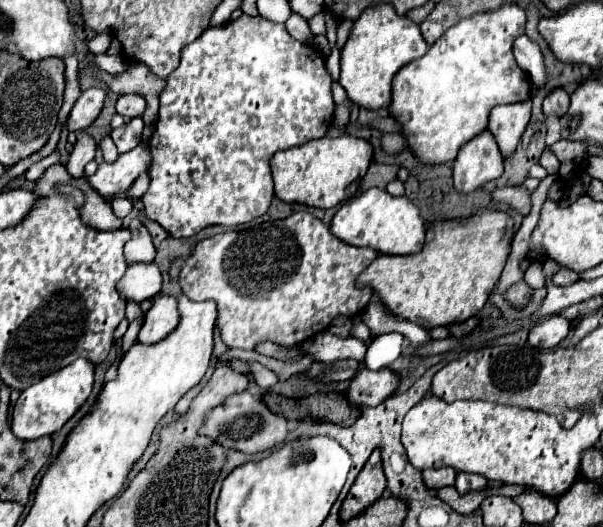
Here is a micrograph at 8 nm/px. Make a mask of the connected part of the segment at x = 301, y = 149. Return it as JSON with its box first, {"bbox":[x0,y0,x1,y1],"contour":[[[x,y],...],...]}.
{"bbox":[271,134,373,208],"contour":[[[343,134],[337,138],[319,138],[319,140],[311,140],[303,146],[295,146],[283,152],[275,152],[275,156],[271,158],[271,172],[273,172],[273,184],[275,184],[275,196],[287,204],[305,204],[305,206],[315,206],[315,208],[333,208],[337,204],[341,204],[343,200],[351,198],[345,196],[345,190],[357,190],[361,178],[365,176],[369,164],[373,160],[373,148],[369,142]]]}

